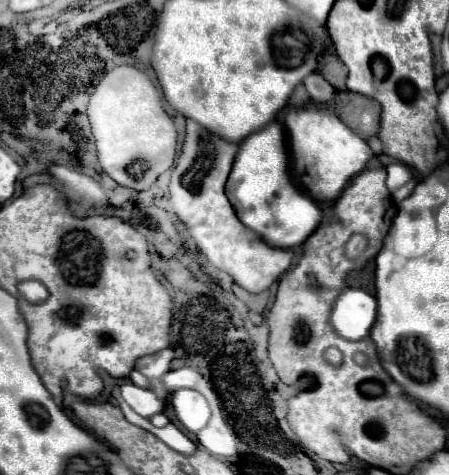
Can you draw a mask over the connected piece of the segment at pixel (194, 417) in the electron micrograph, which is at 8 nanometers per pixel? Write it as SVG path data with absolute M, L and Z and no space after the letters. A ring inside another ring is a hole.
M193 389L175 391L171 395L171 407L177 421L191 433L201 431L211 417L207 399L199 391L193 391Z

